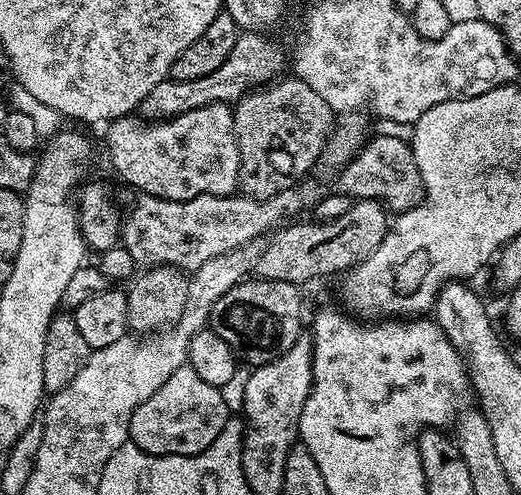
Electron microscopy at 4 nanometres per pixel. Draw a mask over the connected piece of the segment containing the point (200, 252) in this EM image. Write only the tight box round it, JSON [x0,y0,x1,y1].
[120,187,306,271]

